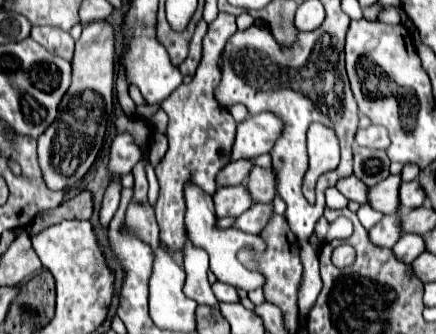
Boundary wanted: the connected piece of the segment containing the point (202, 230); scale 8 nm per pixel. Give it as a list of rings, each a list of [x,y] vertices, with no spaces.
[[[186,184],[186,190],[184,190],[184,200],[186,200],[186,216],[184,216],[184,222],[186,222],[186,230],[188,230],[188,236],[192,240],[194,246],[198,248],[204,248],[210,256],[210,270],[216,274],[216,278],[220,282],[226,282],[234,288],[242,288],[242,290],[254,290],[254,288],[260,288],[264,284],[264,278],[262,274],[258,272],[252,272],[248,270],[238,258],[236,258],[236,252],[250,244],[252,248],[266,248],[262,244],[262,240],[256,236],[256,234],[248,234],[248,232],[242,232],[242,230],[236,230],[236,228],[216,228],[216,214],[214,214],[214,204],[212,204],[212,196],[206,194],[202,188],[198,188],[196,184]]]

